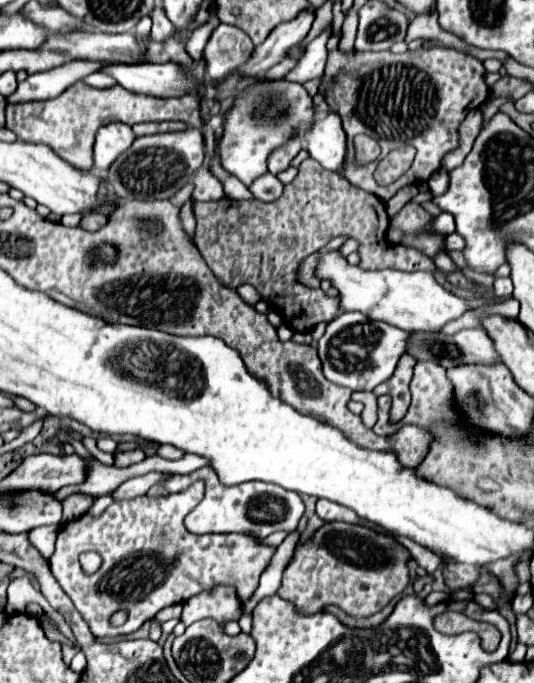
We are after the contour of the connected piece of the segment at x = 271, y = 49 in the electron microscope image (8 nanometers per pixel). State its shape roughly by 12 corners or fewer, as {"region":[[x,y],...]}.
{"region":[[313,13],[277,25],[253,49],[245,73],[269,71],[305,39]]}

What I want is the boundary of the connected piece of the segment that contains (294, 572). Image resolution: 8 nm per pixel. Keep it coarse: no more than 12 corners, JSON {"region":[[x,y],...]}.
{"region":[[325,523],[277,595],[303,613],[369,617],[409,583],[409,551]]}

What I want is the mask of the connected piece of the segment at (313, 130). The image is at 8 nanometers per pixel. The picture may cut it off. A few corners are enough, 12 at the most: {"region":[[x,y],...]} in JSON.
{"region":[[329,111],[305,131],[307,151],[325,169],[345,161],[341,117]]}

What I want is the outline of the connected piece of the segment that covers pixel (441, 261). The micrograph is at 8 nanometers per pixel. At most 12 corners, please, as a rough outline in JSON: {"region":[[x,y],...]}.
{"region":[[445,252],[437,254],[436,267],[449,273],[460,270]]}

